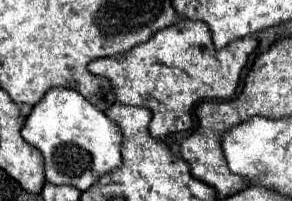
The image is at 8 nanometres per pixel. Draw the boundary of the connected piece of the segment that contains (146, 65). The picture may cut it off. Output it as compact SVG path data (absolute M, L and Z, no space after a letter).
M178 20L174 26L160 30L154 34L148 42L134 46L126 54L100 58L88 64L88 70L96 76L104 76L112 82L116 90L116 100L120 104L130 106L144 106L152 110L152 122L150 122L150 134L154 138L166 136L170 132L182 132L192 128L192 108L194 104L202 100L228 100L234 96L238 82L240 82L240 70L246 66L246 56L250 56L258 46L258 38L248 36L242 40L230 42L224 50L216 50L208 26L200 20Z

